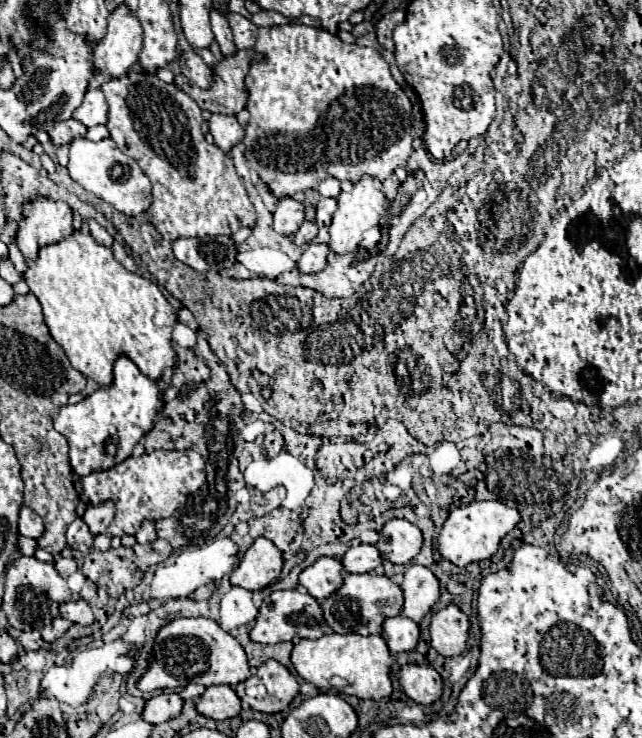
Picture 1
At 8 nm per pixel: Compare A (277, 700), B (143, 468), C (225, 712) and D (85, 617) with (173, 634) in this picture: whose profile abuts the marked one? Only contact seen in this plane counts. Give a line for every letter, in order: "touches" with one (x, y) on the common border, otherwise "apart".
A: touches (245, 679)
B: apart
C: touches (220, 684)
D: apart

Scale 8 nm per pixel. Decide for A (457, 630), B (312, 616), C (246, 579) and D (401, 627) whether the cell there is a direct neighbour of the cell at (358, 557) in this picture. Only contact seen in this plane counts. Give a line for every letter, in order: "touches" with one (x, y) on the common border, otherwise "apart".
A: apart
B: apart
C: apart
D: apart

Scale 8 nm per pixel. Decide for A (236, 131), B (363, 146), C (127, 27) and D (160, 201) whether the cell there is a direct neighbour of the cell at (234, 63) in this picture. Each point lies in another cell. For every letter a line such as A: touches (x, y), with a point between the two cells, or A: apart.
A: touches (224, 113)
B: touches (248, 72)
C: apart
D: touches (188, 95)

